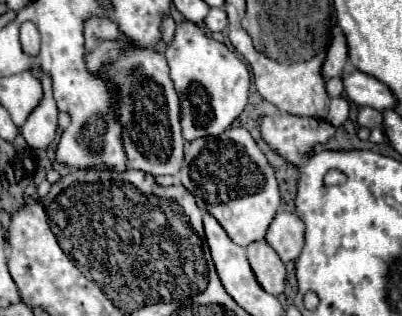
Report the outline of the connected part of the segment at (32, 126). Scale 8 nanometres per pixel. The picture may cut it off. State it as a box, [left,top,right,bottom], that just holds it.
[21,71,57,149]

